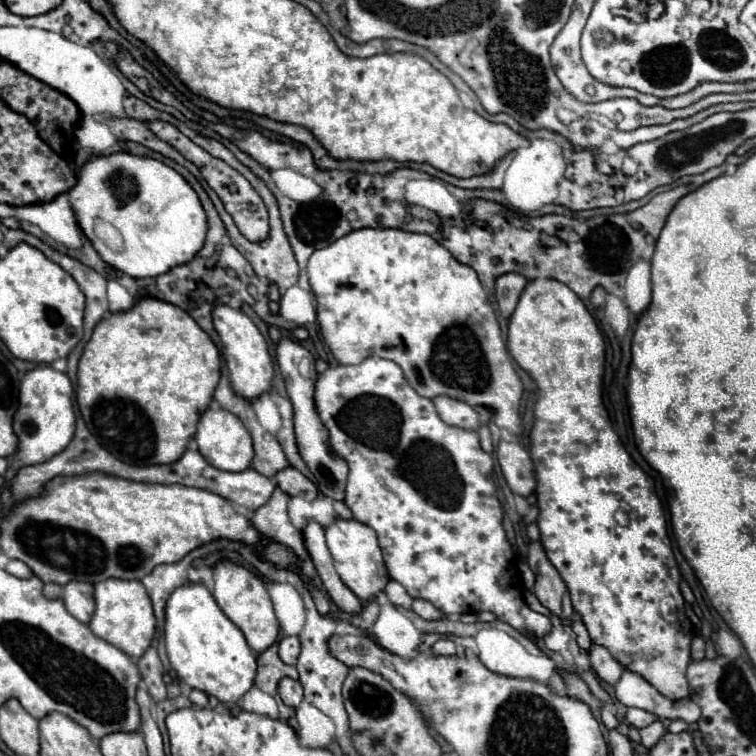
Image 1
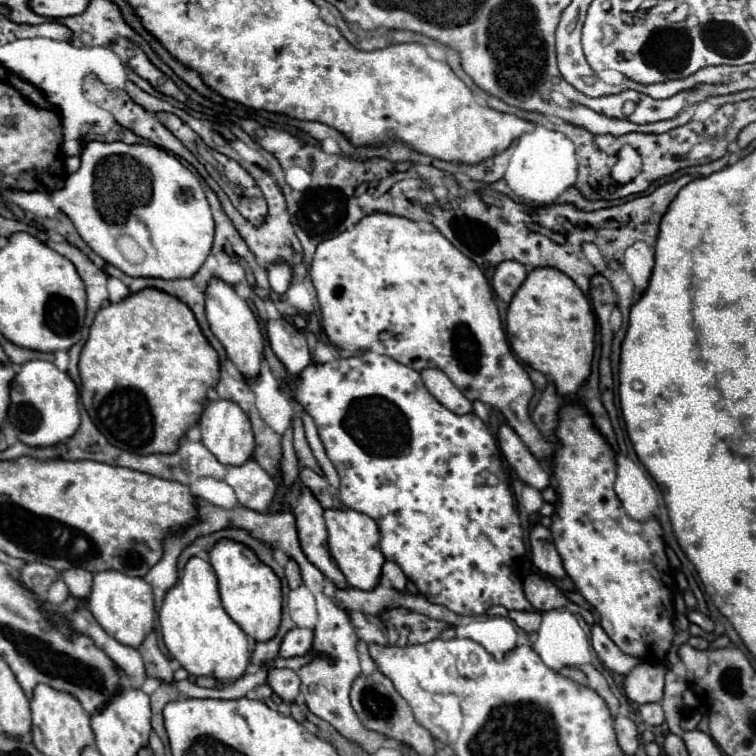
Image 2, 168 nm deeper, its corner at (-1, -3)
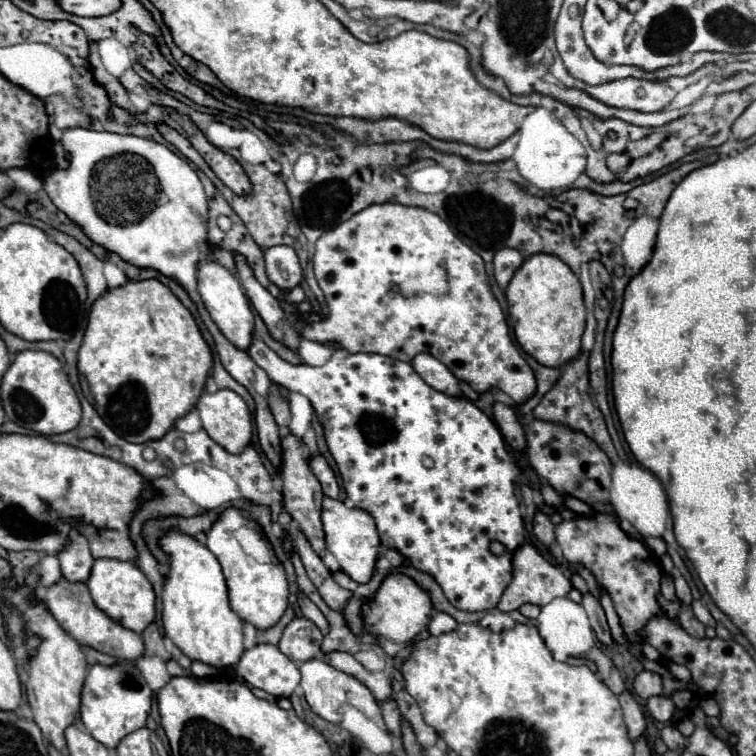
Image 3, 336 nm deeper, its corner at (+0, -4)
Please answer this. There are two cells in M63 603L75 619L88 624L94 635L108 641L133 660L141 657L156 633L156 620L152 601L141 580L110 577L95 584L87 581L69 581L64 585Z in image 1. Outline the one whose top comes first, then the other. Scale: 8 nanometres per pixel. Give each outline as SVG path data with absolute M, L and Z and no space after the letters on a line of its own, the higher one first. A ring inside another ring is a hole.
M110 577L94 584L95 609L88 624L94 635L108 641L133 660L141 657L156 633L152 601L141 580Z
M75 580L64 586L63 603L68 613L79 622L89 624L95 609L94 584Z

